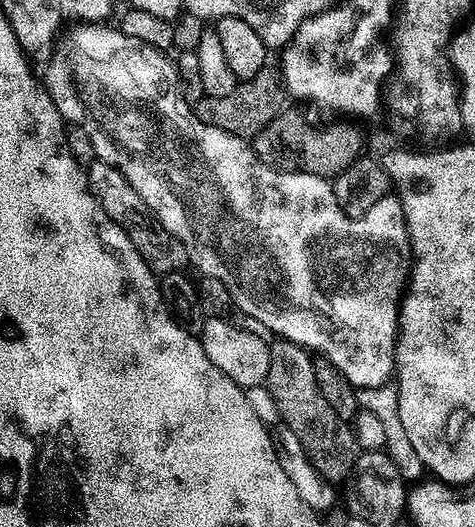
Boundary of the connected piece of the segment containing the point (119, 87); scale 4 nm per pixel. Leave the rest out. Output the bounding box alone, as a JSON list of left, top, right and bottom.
[42,23,412,390]

